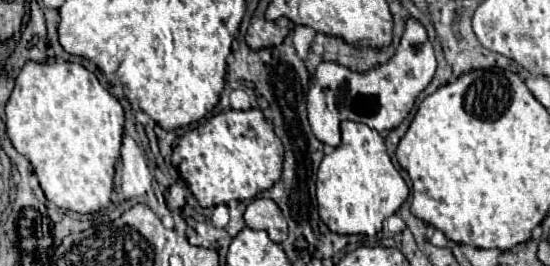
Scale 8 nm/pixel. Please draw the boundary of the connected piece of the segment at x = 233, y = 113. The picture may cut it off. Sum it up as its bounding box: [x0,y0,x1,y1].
[173,110,283,208]

